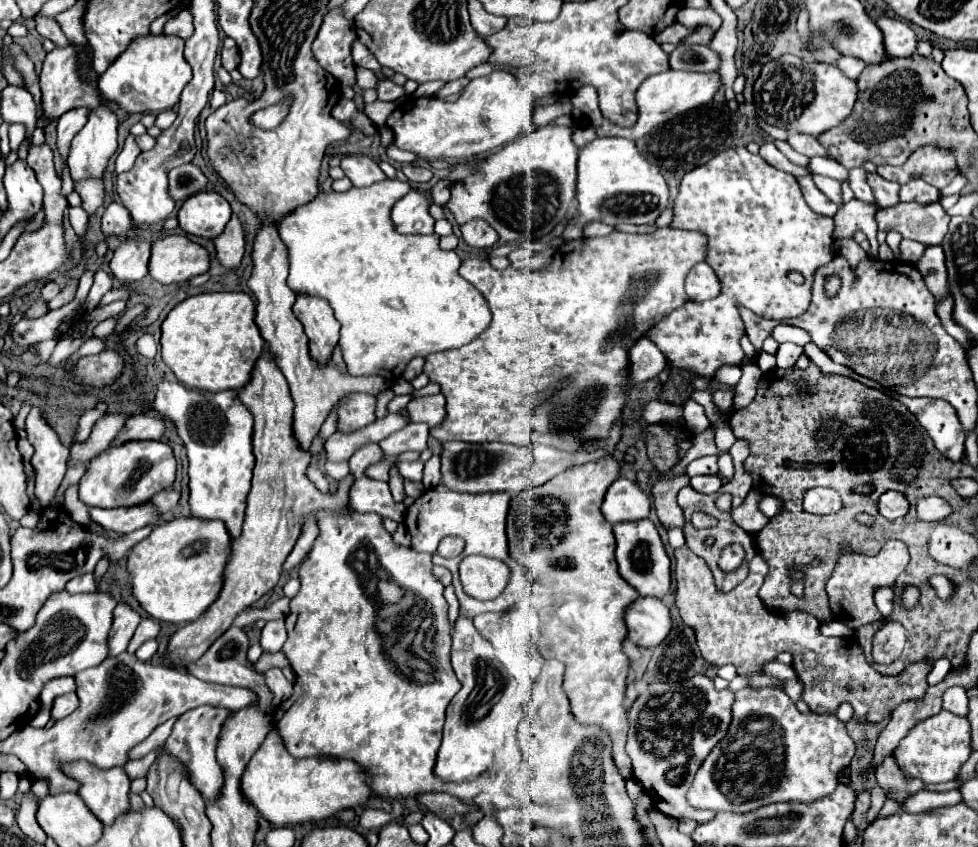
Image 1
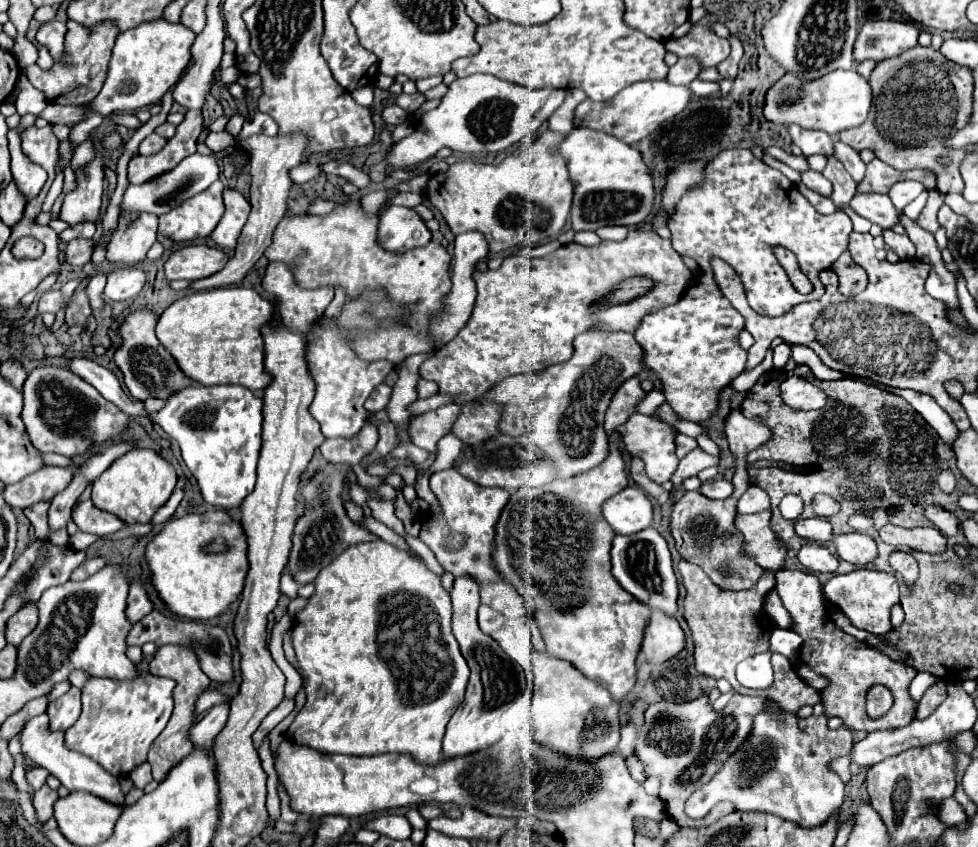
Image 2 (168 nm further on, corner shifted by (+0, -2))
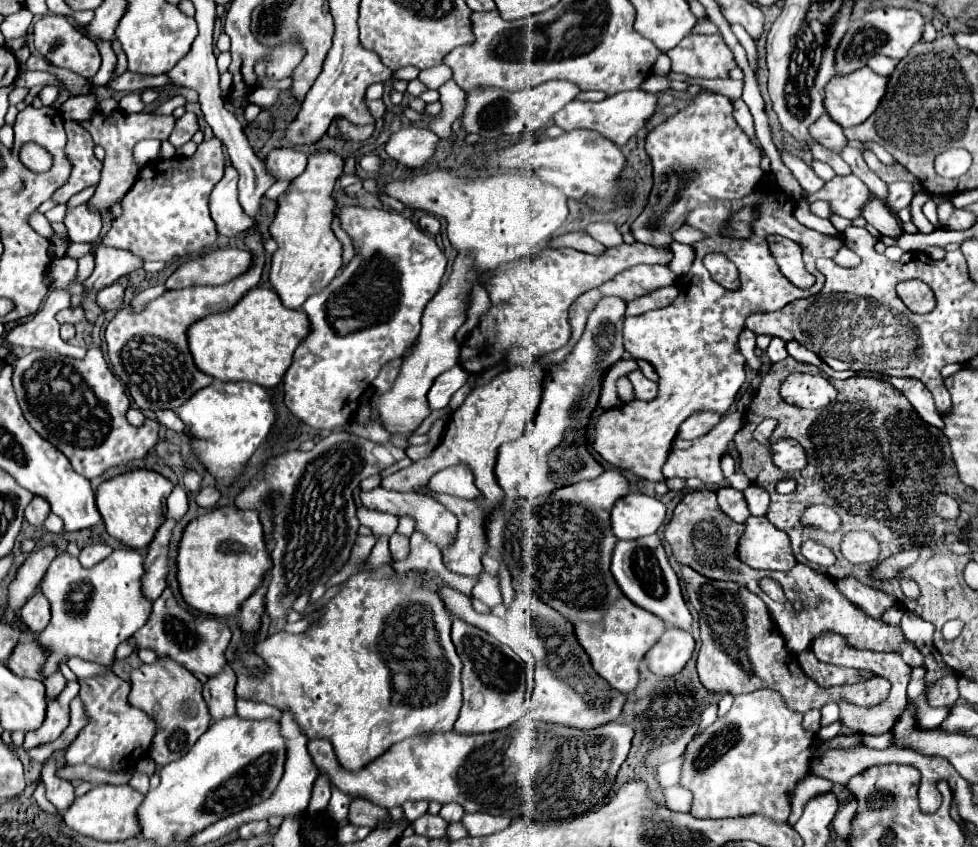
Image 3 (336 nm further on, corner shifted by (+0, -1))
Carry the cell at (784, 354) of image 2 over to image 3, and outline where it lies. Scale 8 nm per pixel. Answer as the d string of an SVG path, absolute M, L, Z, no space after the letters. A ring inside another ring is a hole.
M778 337L772 339L772 343L770 343L770 347L766 349L766 353L768 353L768 357L770 357L772 363L784 361L784 359L788 357L788 353L786 353L786 343L784 343L782 339L778 339Z

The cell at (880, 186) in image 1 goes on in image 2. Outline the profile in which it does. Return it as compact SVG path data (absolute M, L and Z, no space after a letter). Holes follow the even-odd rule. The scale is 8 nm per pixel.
M836 140L834 142L834 156L844 164L844 168L850 172L850 176L856 182L862 182L866 164L860 160L860 154L854 148L850 148L848 144L842 144L840 140Z

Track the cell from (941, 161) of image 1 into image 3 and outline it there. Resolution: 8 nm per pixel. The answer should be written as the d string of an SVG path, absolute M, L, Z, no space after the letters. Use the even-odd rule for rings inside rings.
M864 151L864 161L888 185L894 181L910 181L910 183L916 181L916 177L912 173L908 173L904 167L900 167L898 163L896 165L884 165L872 151Z

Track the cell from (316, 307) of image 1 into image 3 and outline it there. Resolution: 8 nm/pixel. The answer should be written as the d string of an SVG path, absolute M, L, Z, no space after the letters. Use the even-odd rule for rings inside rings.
M312 153L308 155L306 171L278 197L278 211L270 227L278 243L278 251L272 255L270 285L288 309L300 309L308 295L324 291L342 265L342 245L330 227L334 209L332 189L334 181L342 175L342 165L344 161L336 153Z

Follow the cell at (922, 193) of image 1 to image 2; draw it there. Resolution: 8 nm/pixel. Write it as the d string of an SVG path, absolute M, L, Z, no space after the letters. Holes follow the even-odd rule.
M904 180L904 182L898 182L898 184L894 184L892 188L890 188L890 198L892 198L892 202L894 202L894 206L896 206L896 210L898 212L902 212L904 210L904 206L906 204L910 204L920 192L924 192L924 186L920 184L920 182L914 182L914 180Z

